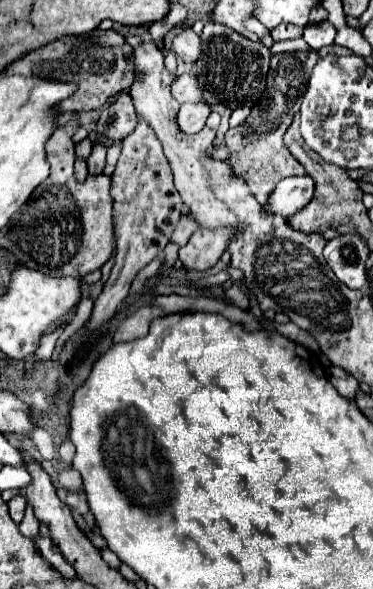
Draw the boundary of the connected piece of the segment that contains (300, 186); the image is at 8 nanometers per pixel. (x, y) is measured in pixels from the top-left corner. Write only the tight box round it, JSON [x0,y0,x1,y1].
[264,174,314,218]

